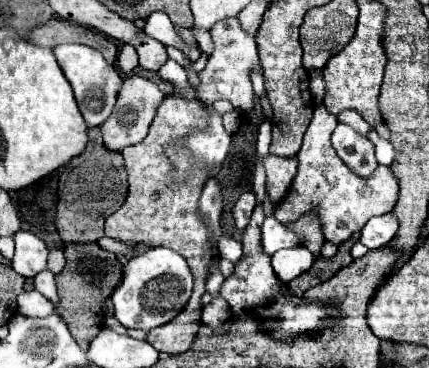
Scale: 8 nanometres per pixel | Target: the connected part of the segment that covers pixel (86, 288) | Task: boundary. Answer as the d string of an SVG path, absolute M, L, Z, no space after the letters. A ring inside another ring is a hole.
M97 242L67 244L65 258L67 258L67 266L63 268L61 274L55 276L57 292L61 294L61 300L63 300L63 306L59 308L59 312L63 314L63 320L67 322L73 338L79 342L79 346L83 350L87 350L91 340L103 328L105 318L99 316L101 308L103 308L103 300L109 298L111 292L117 288L121 274L123 274L123 266L117 260L117 254L99 248ZM89 304L91 304L91 308L87 310Z

